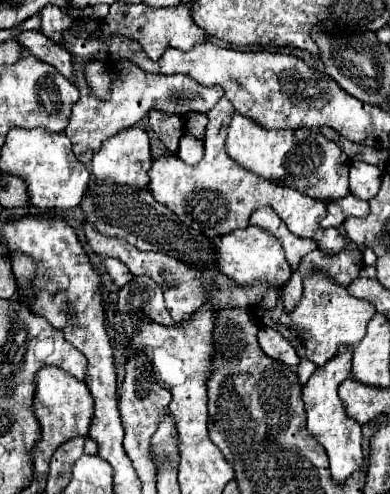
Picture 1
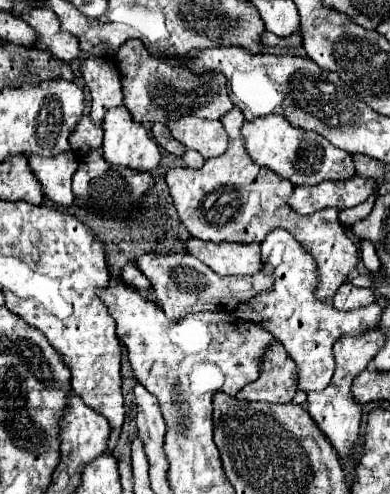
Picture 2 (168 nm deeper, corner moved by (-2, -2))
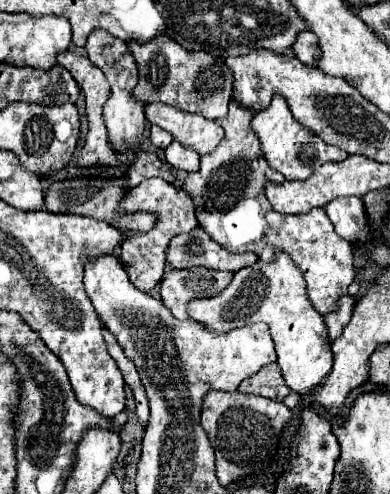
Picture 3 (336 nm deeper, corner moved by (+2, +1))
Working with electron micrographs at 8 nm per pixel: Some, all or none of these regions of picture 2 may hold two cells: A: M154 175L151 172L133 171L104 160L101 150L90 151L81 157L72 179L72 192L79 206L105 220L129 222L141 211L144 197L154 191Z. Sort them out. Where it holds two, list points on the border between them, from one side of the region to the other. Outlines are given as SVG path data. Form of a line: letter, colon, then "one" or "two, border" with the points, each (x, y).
A: one

